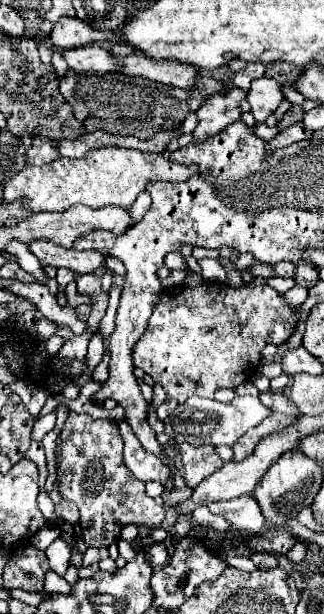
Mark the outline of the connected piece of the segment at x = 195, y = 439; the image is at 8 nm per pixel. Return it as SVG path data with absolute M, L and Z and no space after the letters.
M191 397L189 401L181 403L163 423L165 433L171 435L177 443L191 443L191 445L233 445L245 431L257 427L267 415L271 413L269 407L261 405L257 397L235 397L229 403L219 403L213 399Z

